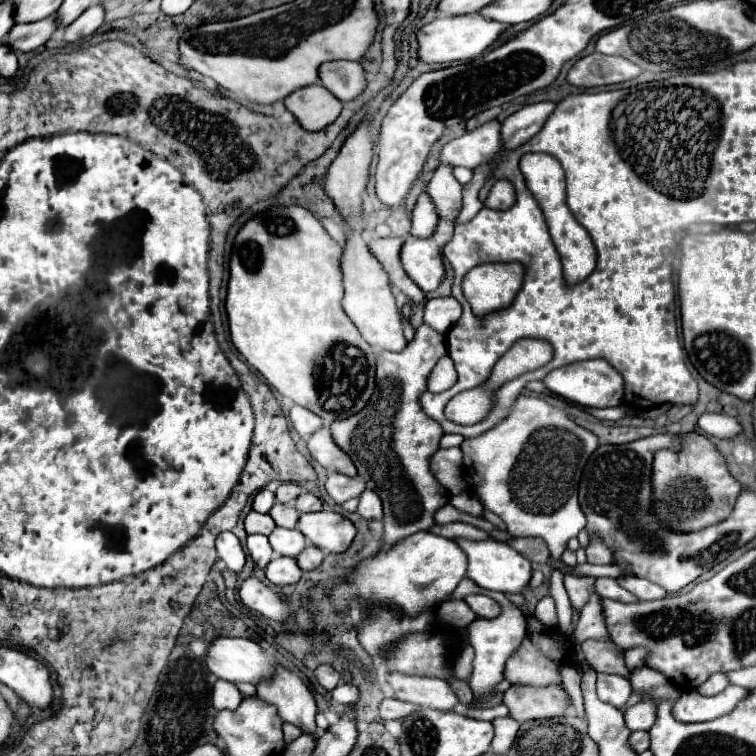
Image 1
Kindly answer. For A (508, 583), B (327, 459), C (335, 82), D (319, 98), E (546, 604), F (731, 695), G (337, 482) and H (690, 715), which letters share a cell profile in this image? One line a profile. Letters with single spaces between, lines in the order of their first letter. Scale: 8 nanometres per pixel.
A
B
C
D
E
F H
G

